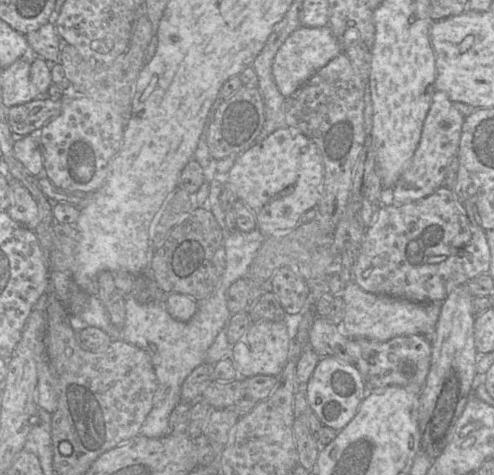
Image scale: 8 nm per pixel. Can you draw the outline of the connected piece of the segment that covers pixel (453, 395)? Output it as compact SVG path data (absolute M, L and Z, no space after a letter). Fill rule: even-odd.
M463 284L452 289L442 301L435 326L436 338L431 343L429 372L419 397L418 423L420 447L429 457L437 458L452 438L454 426L461 416L476 375L478 353L474 343L473 296Z

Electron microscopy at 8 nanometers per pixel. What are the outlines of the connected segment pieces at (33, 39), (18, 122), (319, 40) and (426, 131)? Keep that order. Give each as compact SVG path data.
M48 21L39 29L25 35L33 56L43 58L49 63L57 63L63 41L60 39L55 24Z
M45 96L8 108L7 119L12 133L14 136L24 136L41 130L61 113L62 105L62 100Z
M299 26L279 48L273 61L272 73L281 94L290 96L341 51L342 47L329 26Z
M435 90L433 92L431 104L425 117L420 140L413 154L413 157L392 188L392 198L394 204L404 204L420 200L434 193L439 187L444 185L448 167L455 156L458 156L462 125L465 116L463 116L454 106L447 94L443 91Z

